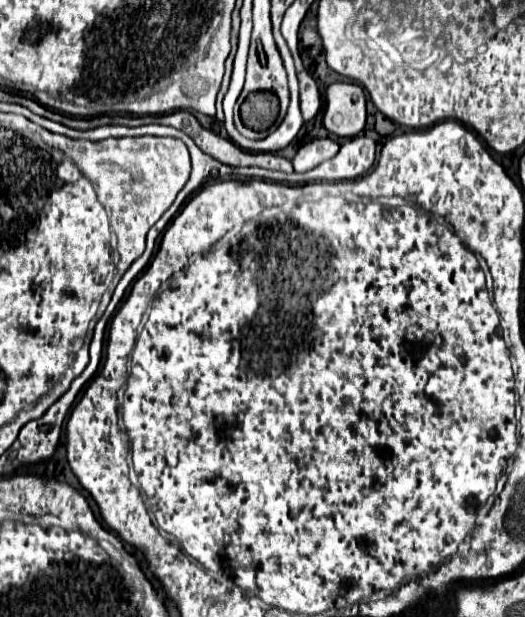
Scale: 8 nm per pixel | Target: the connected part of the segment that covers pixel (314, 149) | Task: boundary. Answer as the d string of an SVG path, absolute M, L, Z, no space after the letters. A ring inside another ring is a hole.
M319 138L309 144L303 144L293 158L295 172L307 172L315 168L323 160L329 160L329 156L335 156L337 150L339 150L339 144L331 138Z

